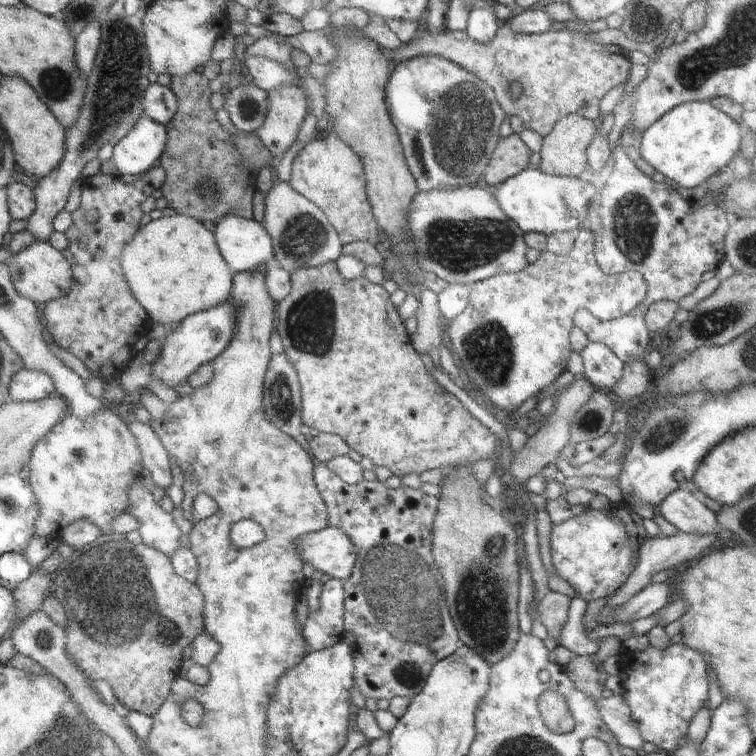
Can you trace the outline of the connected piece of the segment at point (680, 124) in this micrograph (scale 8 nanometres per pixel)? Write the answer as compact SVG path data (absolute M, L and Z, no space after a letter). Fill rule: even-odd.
M690 101L675 106L642 132L639 154L673 186L694 188L734 158L743 133L739 122L710 101Z

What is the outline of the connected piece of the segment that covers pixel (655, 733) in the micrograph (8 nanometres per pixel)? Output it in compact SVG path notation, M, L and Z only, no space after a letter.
M678 642L670 644L663 651L650 644L639 653L622 648L618 659L625 689L622 696L645 742L652 742L658 750L667 754L686 744L690 721L708 700L707 664L704 657L698 650Z

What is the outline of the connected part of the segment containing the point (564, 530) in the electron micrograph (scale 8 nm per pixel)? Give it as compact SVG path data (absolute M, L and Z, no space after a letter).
M613 505L611 513L616 520L604 512L588 508L584 514L551 528L551 559L557 576L568 582L586 602L615 593L637 565L629 536L617 518L615 508Z

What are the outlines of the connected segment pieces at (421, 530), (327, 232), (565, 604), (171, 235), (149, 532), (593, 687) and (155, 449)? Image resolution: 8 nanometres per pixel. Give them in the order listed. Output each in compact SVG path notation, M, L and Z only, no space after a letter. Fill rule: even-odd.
M325 464L313 466L313 479L322 500L325 502L329 526L339 528L342 532L345 532L346 536L350 537L354 548L357 550L355 552L357 559L351 575L344 581L345 599L343 604L343 638L349 644L349 651L352 653L354 683L359 686L363 697L366 699L373 698L378 701L385 698L389 701L394 697L412 698L419 692L422 692L422 689L427 688L429 684L428 678L430 678L430 674L432 674L432 667L439 660L454 654L454 652L458 650L458 647L463 644L446 604L445 590L443 589L444 579L437 569L433 556L431 555L432 527L438 506L438 497L424 493L420 489L414 490L404 485L400 485L395 489L389 489L376 479L374 481L367 481L362 478L359 483L349 485L341 478L338 478L338 476L334 474L334 471L330 470Z
M281 180L275 182L265 196L265 215L262 225L271 238L274 261L288 274L331 263L343 254L343 244L339 234L326 214L310 199L298 194Z
M551 590L544 596L540 606L537 606L539 617L547 628L547 634L550 638L555 640L559 638L562 627L567 621L570 601L571 598L567 595Z
M180 213L151 220L123 250L121 268L151 323L176 326L185 316L230 300L233 272L204 223Z
M139 473L132 479L128 491L129 507L126 512L138 519L138 532L143 543L160 550L170 558L185 539L174 523L172 515L164 511L154 500L152 491L145 487L143 480Z
M574 656L568 663L565 672L573 680L578 690L590 695L592 698L602 698L601 691L604 684L599 683L599 671L590 660L590 657Z
M131 418L126 424L137 439L141 464L150 470L155 486L162 489L172 486L169 454L152 427L134 418Z

